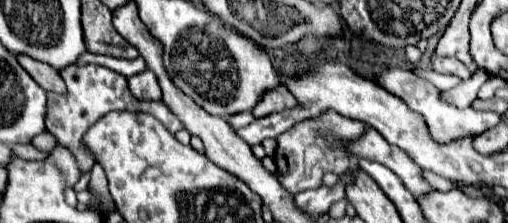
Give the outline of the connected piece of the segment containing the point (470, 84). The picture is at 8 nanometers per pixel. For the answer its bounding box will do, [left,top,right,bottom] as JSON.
[443,69,489,107]

